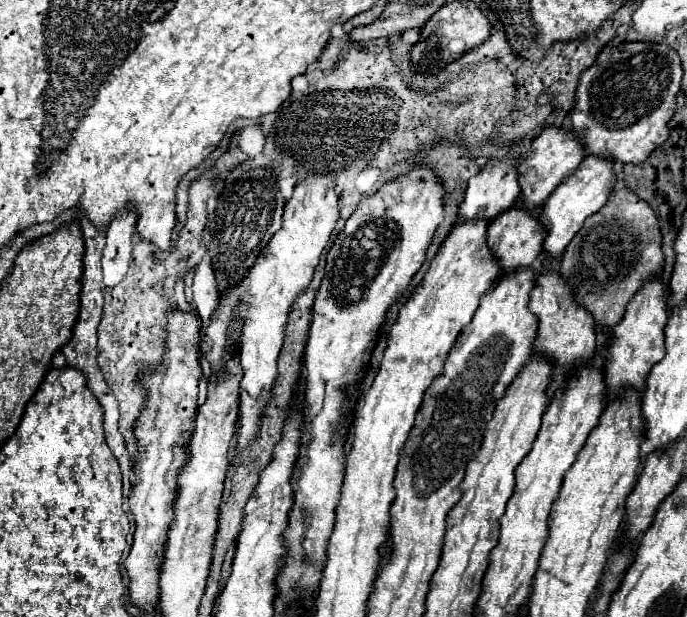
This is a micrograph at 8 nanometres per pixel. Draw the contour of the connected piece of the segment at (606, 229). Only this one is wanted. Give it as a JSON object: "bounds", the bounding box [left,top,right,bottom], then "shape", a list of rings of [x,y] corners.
{"bounds":[560,187,662,327],"shape":[[[626,187],[612,191],[608,203],[584,221],[562,255],[560,273],[574,283],[576,301],[594,315],[596,323],[614,327],[624,317],[630,297],[634,297],[644,281],[658,275],[662,265],[662,235],[656,213]]]}

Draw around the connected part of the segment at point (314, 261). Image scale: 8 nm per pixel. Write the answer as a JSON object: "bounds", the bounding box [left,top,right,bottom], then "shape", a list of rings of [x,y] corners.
{"bounds":[204,173,340,449],"shape":[[[312,173],[306,179],[300,179],[294,187],[292,197],[286,203],[282,215],[282,229],[270,239],[270,245],[266,245],[262,257],[258,257],[258,265],[254,265],[250,277],[246,277],[246,281],[242,281],[242,285],[238,285],[238,289],[234,289],[234,293],[226,297],[226,305],[222,305],[220,301],[212,317],[212,323],[204,329],[204,335],[212,341],[212,351],[208,353],[208,361],[212,365],[212,375],[216,375],[220,371],[224,347],[228,343],[226,329],[230,323],[230,305],[234,305],[234,301],[238,301],[238,305],[246,305],[244,329],[238,341],[234,343],[244,369],[244,377],[240,381],[240,429],[236,435],[238,449],[244,449],[256,437],[262,409],[270,399],[270,391],[276,381],[278,373],[276,361],[282,349],[290,305],[310,285],[314,267],[318,265],[322,249],[326,247],[338,219],[340,219],[340,209],[338,209],[334,179],[328,175],[312,175]]]}

